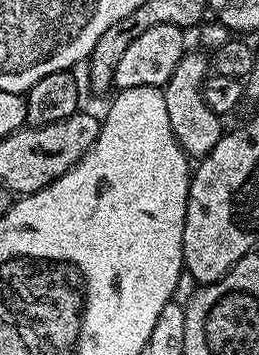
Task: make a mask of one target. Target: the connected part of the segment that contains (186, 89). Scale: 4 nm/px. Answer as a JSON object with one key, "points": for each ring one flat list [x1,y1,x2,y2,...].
{"points":[[189,51,179,59,171,79,163,87,167,99,167,115,171,119,171,131,175,131,179,147,193,159,208,157,211,147,219,143,223,132,222,118,210,109,204,98,203,88,210,73,210,58,206,54,204,57,201,53]]}

